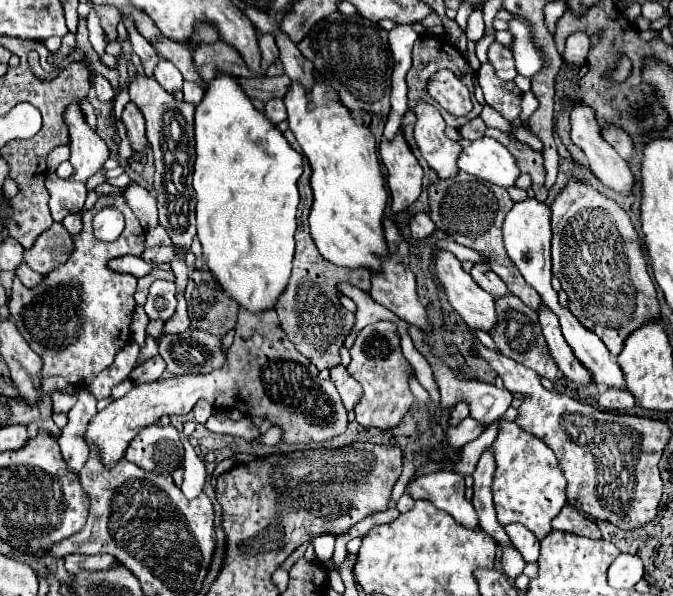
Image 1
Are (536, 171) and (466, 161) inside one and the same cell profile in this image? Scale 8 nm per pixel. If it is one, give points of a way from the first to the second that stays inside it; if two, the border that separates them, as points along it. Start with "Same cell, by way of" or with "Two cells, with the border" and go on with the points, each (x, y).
Two cells, with the border (484, 135), (491, 138), (495, 138), (495, 140), (501, 142), (503, 146), (506, 146), (509, 149), (509, 152), (515, 157), (517, 166), (520, 170)

